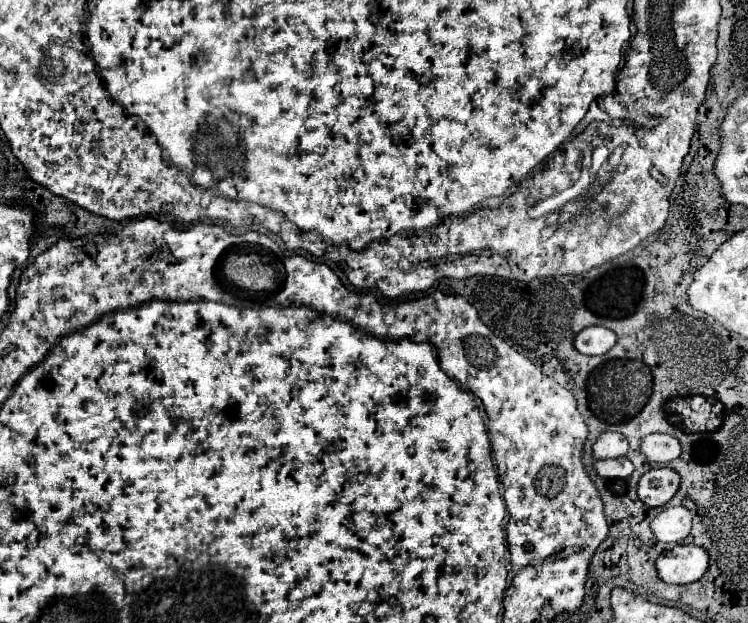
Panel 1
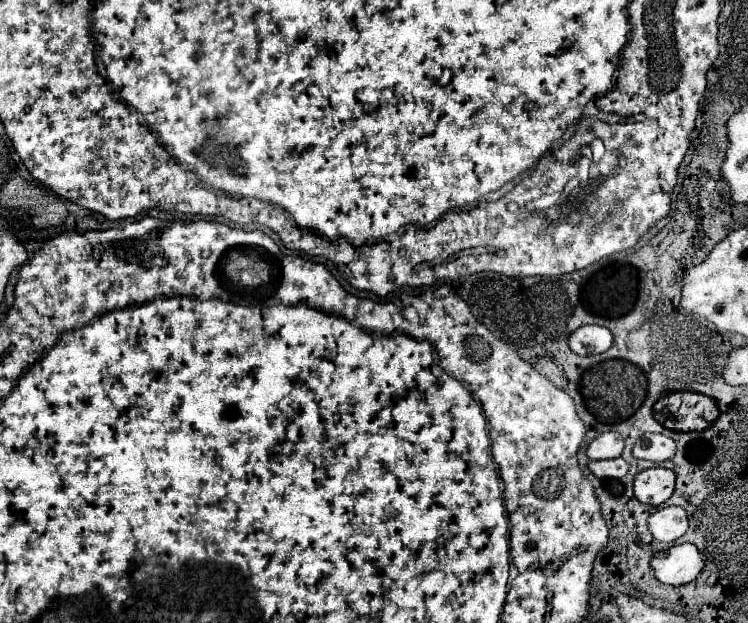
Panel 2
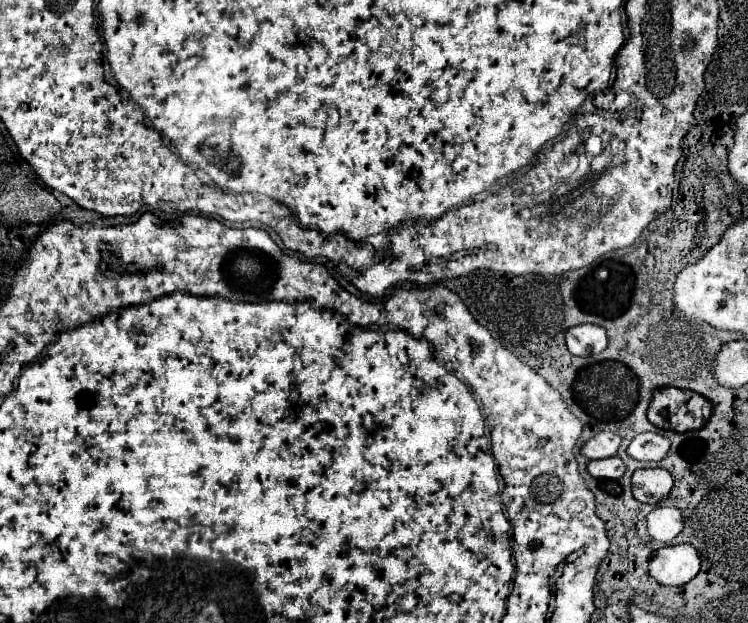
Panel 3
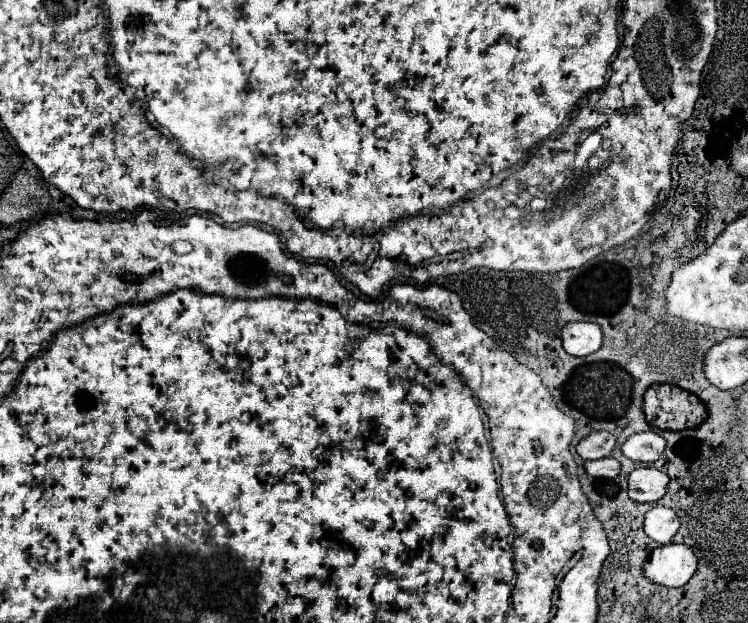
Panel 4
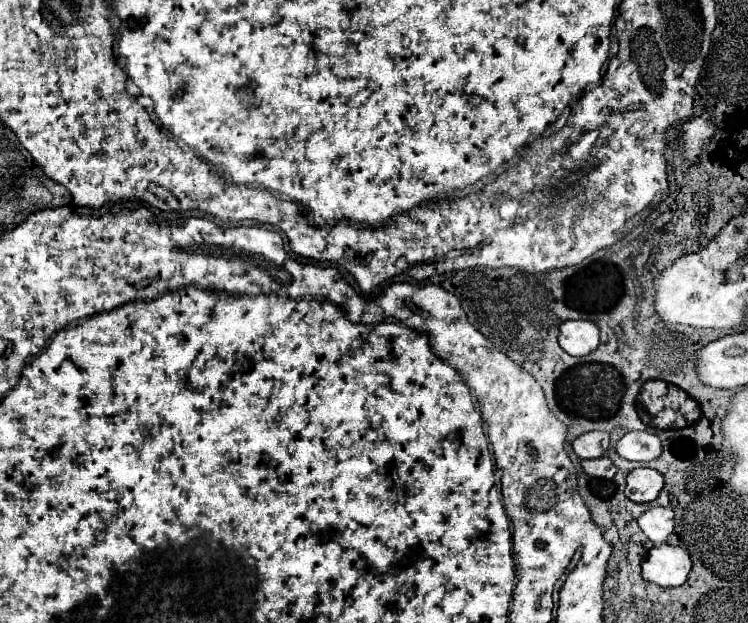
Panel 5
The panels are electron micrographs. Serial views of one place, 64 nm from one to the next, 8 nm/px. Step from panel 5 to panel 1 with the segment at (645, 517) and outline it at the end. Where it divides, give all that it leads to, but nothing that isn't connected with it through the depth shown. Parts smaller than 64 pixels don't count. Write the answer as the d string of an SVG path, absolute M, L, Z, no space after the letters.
M684 506L664 508L650 524L654 536L660 542L682 542L692 530L692 514Z

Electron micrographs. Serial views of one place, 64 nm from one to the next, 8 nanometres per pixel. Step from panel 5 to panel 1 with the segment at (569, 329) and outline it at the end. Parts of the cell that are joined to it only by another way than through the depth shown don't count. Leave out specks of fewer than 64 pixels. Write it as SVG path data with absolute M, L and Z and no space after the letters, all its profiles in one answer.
M590 326L584 328L574 338L574 348L586 356L600 356L606 354L616 344L616 334L604 326Z

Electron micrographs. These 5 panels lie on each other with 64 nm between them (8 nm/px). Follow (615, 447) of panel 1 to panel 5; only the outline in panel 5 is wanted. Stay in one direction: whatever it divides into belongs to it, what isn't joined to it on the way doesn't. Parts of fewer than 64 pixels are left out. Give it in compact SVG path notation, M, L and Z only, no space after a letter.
M586 432L584 436L578 436L574 442L572 442L572 448L576 452L578 458L586 458L586 460L592 460L592 458L602 458L606 456L606 450L610 446L610 436L608 432Z

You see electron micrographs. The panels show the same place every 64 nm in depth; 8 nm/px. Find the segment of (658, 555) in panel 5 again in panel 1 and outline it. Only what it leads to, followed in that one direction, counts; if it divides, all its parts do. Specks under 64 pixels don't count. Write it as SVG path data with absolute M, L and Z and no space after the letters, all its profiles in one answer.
M678 544L656 560L656 568L666 584L692 584L708 572L708 552L702 546Z

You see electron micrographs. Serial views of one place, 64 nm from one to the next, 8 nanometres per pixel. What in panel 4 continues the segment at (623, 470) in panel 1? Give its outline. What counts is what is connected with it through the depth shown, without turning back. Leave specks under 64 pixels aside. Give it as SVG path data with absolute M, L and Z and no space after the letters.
M612 456L602 458L602 460L594 460L594 462L586 462L584 468L594 478L616 478L620 474L620 462Z

